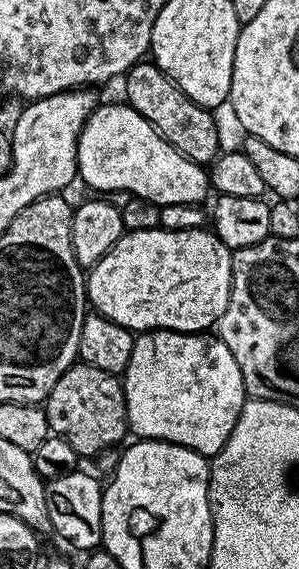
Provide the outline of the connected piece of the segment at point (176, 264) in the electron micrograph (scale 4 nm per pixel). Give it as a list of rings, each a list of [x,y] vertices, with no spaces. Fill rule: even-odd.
[[[210,229],[197,231],[126,231],[116,245],[86,275],[86,298],[95,312],[128,329],[144,331],[184,331],[202,333],[213,328],[228,309],[230,286],[234,280],[231,248],[225,247]]]

